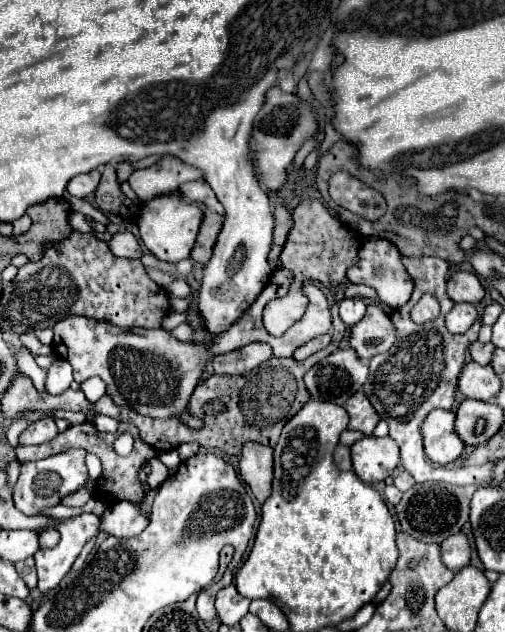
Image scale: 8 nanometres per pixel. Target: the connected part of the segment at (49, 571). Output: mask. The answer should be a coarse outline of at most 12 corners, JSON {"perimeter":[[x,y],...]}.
{"perimeter":[[35,515],[35,527],[57,527],[60,542],[33,555],[41,593],[55,589],[101,517]]}

